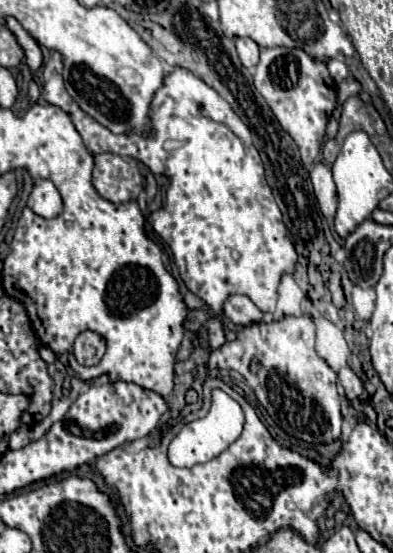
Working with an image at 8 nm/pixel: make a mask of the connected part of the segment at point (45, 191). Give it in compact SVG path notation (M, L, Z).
M43 179L41 183L35 183L35 187L27 199L27 207L45 219L51 219L61 213L63 201L61 201L57 187L51 181Z

